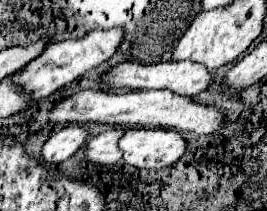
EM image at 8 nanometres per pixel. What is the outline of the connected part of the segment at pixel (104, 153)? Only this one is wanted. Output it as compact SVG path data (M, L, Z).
M112 128L90 138L86 144L88 160L96 164L116 164L118 160L122 160L118 140L124 136L124 132L126 132L124 128Z

